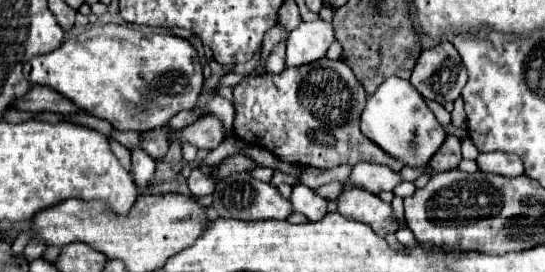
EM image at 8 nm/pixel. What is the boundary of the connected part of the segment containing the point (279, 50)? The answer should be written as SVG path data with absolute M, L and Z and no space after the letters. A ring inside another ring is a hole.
M285 40L279 42L279 44L273 48L271 56L267 58L267 72L279 74L283 68L285 68Z

